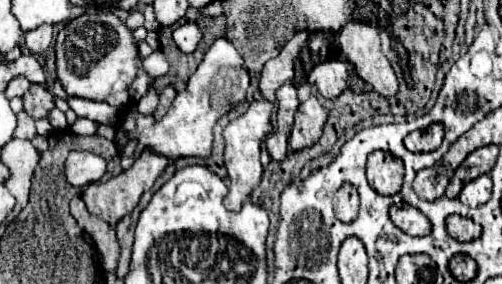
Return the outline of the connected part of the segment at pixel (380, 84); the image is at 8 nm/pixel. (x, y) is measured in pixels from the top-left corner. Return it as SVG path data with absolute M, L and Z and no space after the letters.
M350 21L342 27L340 51L354 65L358 77L372 85L372 89L382 97L392 97L398 93L396 73L380 49L380 33L376 27L360 21Z

